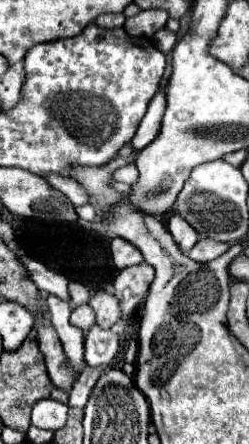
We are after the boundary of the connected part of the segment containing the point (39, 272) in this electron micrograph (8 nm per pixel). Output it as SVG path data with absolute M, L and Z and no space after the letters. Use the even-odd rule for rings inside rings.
M22 256L22 264L26 266L26 270L28 270L30 278L34 280L34 284L38 286L38 290L42 288L44 292L58 296L60 300L70 302L68 278L64 274L58 274L56 270L52 270L52 268L44 266L42 262L38 262L34 258L28 258L28 256Z

